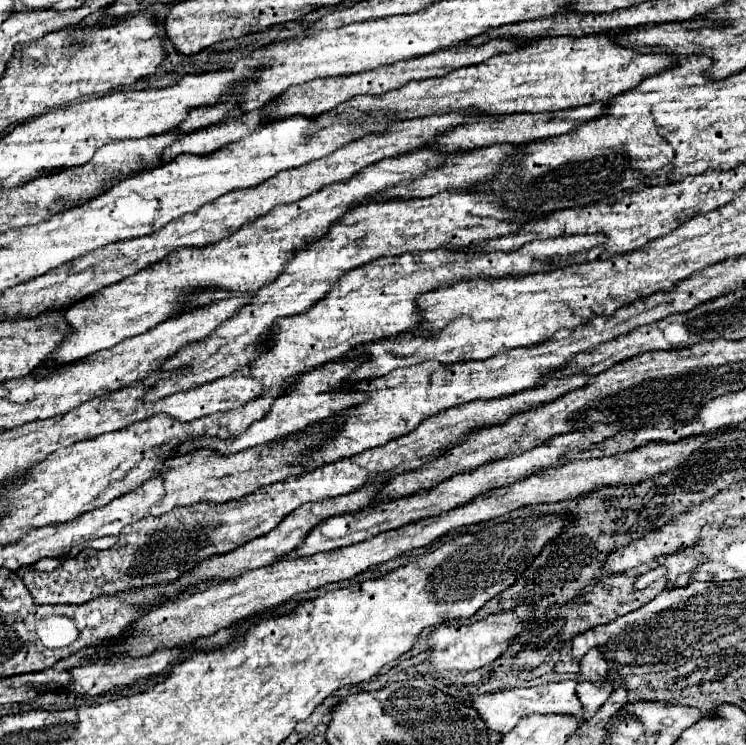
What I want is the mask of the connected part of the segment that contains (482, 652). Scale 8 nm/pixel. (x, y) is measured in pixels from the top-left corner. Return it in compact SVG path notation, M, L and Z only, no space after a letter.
M528 604L516 606L514 612L502 612L502 614L492 614L486 620L474 622L472 626L464 626L464 624L442 624L438 626L432 634L430 634L430 664L434 670L444 672L444 670L460 670L460 672L470 672L470 670L478 670L482 666L488 666L490 662L494 662L508 646L508 642L520 634L526 624L524 618L534 618L534 608Z

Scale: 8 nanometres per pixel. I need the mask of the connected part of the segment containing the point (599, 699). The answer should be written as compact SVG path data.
M608 680L608 684L606 684L604 688L594 686L592 682L580 682L580 684L576 686L576 694L578 694L578 698L580 698L582 706L584 706L584 716L586 716L586 718L594 716L596 710L610 698L612 690L614 690L612 680Z

